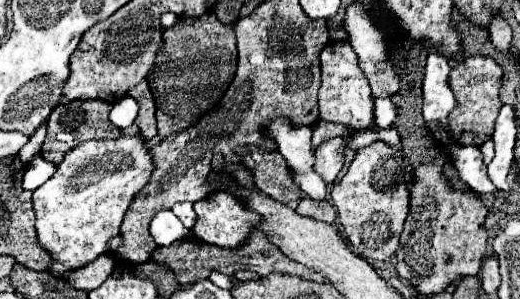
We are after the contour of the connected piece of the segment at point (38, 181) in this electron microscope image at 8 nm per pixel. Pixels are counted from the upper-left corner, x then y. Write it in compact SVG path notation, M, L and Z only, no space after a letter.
M41 156L33 158L33 162L29 164L25 176L23 176L22 186L25 190L36 190L45 183L53 174L57 172L57 166L43 160Z

